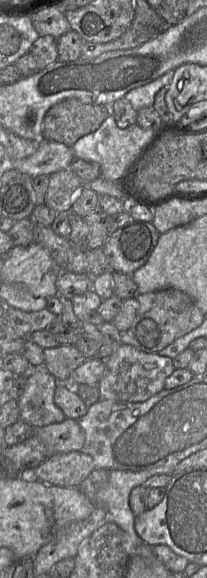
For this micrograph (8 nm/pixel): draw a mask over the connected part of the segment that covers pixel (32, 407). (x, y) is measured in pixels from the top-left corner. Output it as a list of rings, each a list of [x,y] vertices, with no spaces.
[[[44,364],[31,367],[26,375],[24,392],[18,399],[20,419],[35,429],[63,422],[66,416],[54,403],[59,383]]]

